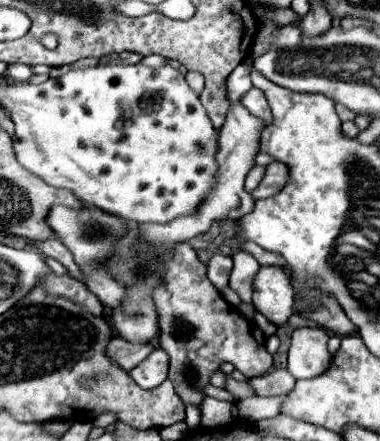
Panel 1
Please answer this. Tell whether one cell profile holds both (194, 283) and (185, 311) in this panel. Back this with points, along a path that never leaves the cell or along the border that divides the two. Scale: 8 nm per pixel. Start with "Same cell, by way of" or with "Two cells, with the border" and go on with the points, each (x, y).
Same cell, by way of (180, 294)

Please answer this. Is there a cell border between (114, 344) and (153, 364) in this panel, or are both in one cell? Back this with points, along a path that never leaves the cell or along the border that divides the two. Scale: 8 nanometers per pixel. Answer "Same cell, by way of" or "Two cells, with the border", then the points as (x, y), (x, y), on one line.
Two cells, with the border (128, 371), (131, 370), (131, 368), (135, 368), (137, 364), (140, 364), (152, 351), (156, 350), (157, 346)

